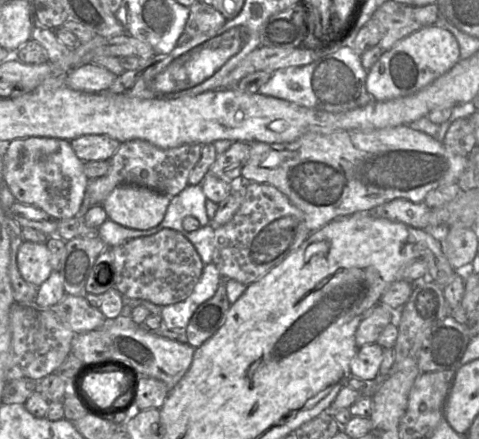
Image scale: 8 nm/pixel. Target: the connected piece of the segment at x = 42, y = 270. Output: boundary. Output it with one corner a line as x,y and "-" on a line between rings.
24,241
17,253
17,266
22,278
40,287
51,275
51,253
46,243

